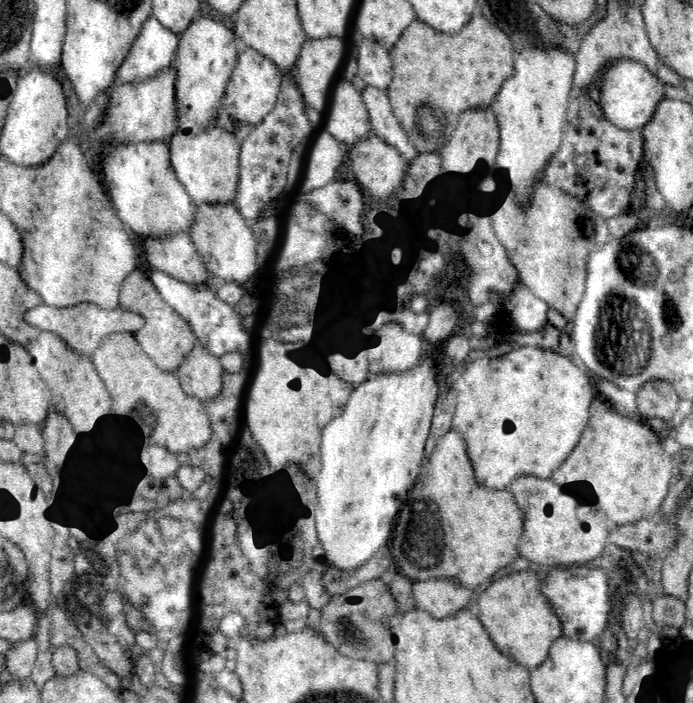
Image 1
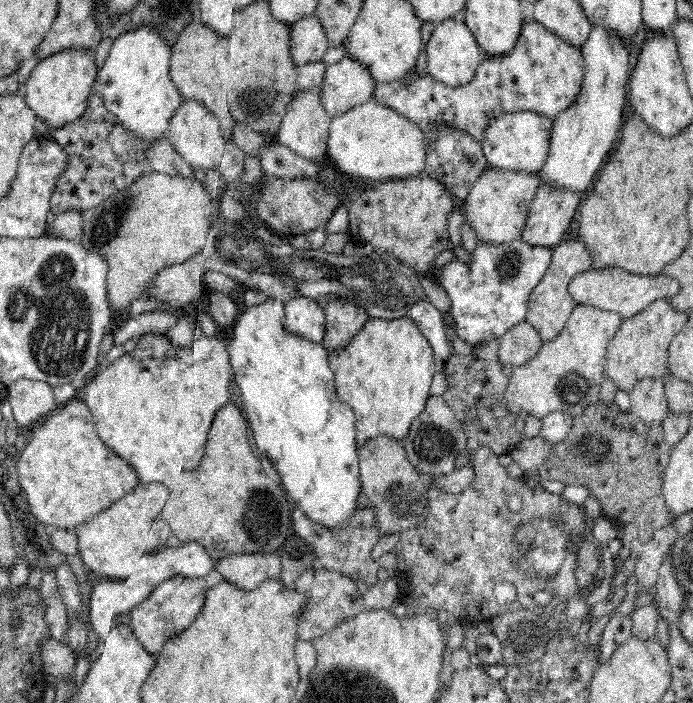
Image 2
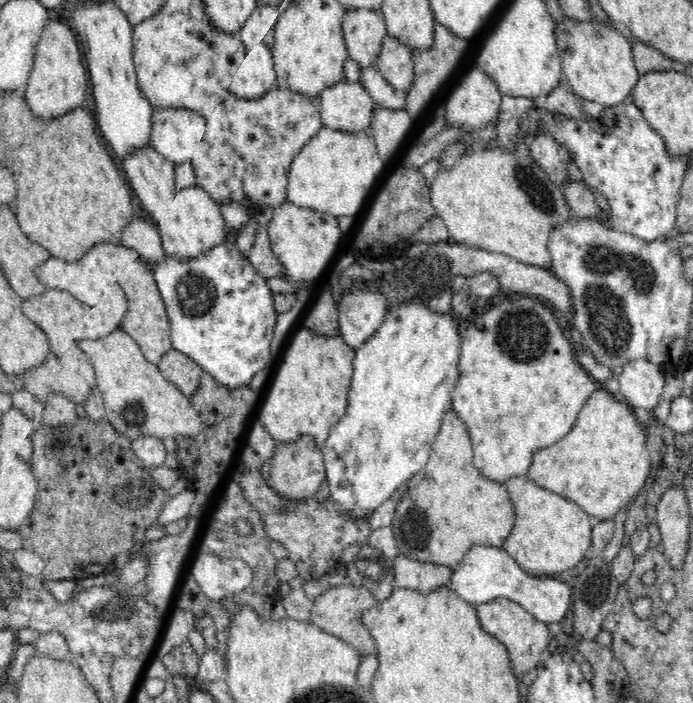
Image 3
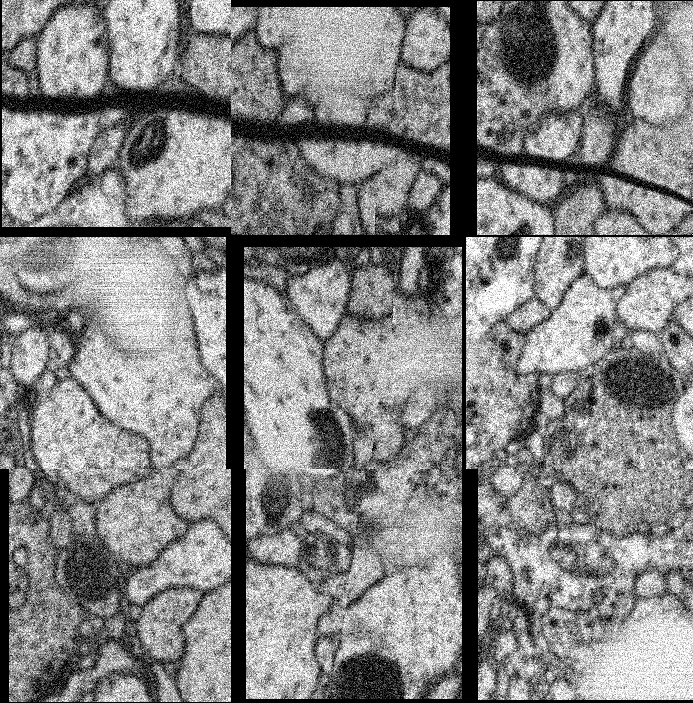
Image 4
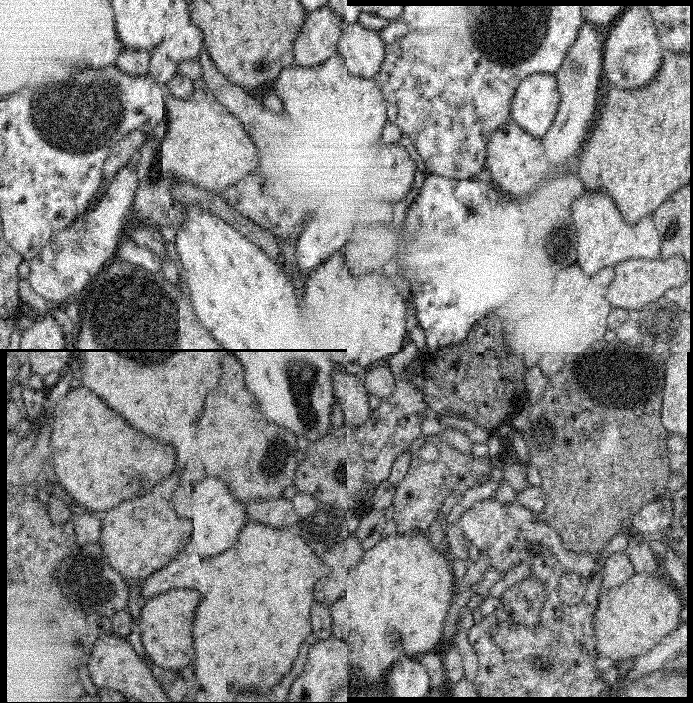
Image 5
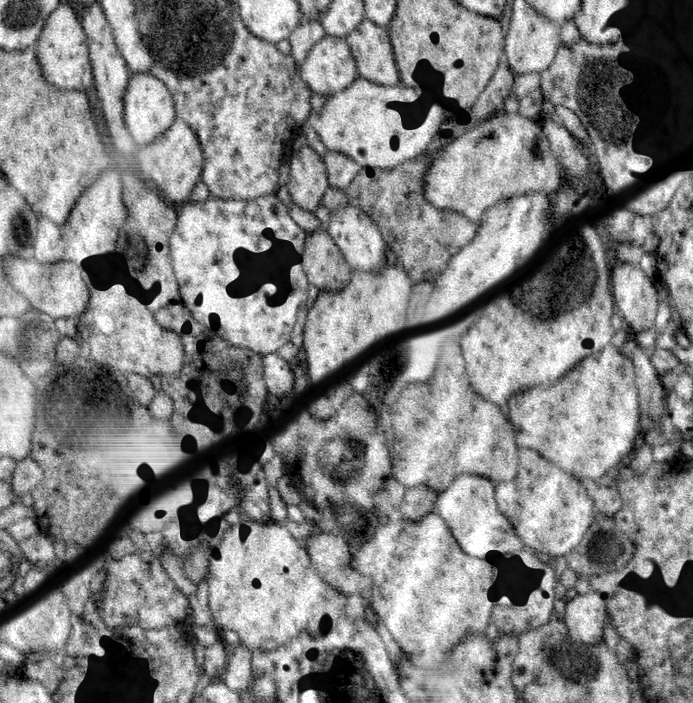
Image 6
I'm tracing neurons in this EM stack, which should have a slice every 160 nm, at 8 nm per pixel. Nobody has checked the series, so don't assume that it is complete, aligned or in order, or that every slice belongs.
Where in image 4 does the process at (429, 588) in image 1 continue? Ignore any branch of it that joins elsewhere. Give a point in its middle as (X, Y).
(284, 549)

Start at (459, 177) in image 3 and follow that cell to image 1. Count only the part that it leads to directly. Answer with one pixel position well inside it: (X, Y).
(549, 244)

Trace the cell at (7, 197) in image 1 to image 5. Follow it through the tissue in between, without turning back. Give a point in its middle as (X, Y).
(647, 143)

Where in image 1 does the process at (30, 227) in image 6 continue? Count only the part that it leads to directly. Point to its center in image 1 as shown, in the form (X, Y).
(8, 298)

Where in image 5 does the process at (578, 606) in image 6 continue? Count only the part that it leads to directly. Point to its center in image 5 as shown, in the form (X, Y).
(114, 664)

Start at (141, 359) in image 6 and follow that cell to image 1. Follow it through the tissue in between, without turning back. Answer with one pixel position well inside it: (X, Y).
(150, 407)

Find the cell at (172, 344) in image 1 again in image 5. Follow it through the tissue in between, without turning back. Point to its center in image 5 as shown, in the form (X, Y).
(551, 246)

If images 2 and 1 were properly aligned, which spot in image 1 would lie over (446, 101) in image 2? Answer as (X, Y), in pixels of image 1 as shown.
(266, 118)

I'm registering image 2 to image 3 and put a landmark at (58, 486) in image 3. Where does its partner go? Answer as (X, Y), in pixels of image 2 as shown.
(646, 447)

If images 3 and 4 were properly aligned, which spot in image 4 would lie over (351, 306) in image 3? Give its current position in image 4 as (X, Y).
(328, 313)

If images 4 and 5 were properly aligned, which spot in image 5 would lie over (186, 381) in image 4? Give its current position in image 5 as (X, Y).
(197, 356)

